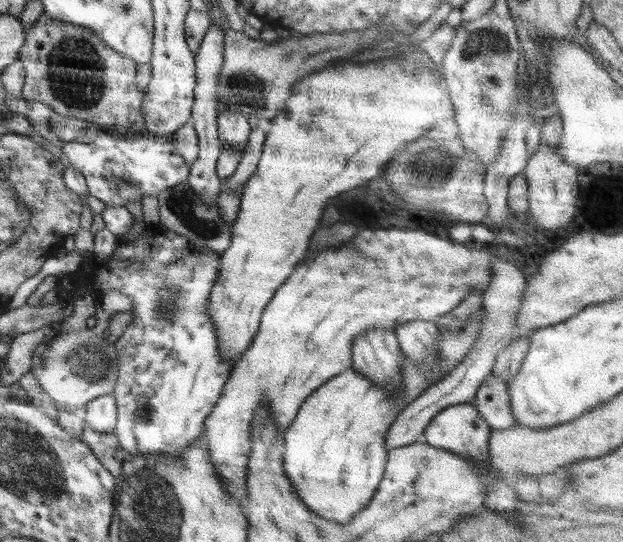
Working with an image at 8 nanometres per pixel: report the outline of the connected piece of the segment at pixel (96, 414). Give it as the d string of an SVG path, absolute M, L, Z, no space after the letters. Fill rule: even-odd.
M112 393L99 396L83 406L81 411L86 426L95 432L113 433L117 424L117 405Z

